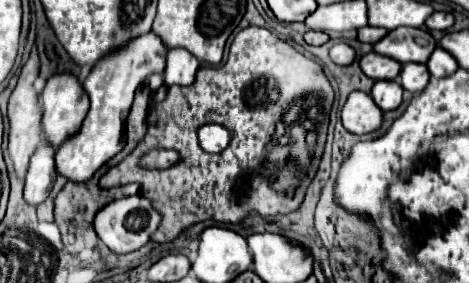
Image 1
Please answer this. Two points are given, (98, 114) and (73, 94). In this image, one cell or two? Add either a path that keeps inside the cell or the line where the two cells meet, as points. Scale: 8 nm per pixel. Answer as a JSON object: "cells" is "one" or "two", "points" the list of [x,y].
{"cells":"two","points":[[54,154],[69,139],[72,139],[72,136],[76,136],[80,132],[82,122],[88,113],[89,98],[82,84]]}

